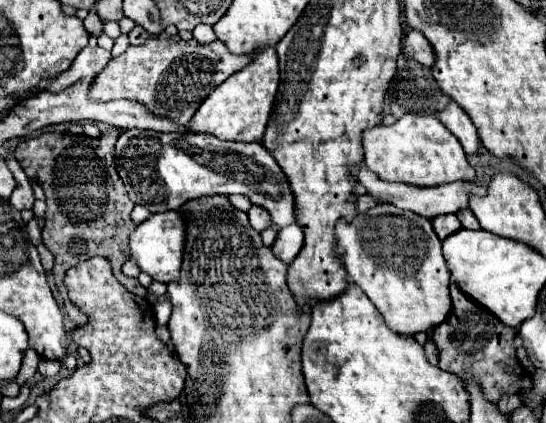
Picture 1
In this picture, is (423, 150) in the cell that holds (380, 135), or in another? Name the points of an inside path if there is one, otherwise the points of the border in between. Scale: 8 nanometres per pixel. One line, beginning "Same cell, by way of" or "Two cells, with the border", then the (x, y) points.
Same cell, by way of (403, 142)

